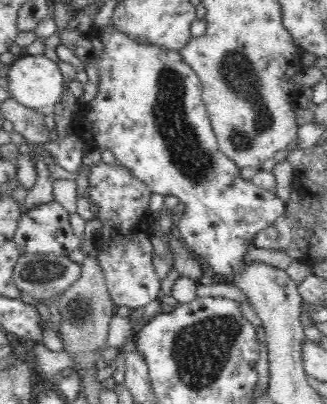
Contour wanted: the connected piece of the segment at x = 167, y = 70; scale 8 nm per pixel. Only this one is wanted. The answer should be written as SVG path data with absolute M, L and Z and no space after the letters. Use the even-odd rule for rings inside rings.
M112 19L97 36L103 43L103 50L94 53L91 62L101 78L98 94L88 103L88 112L72 116L71 129L85 140L86 146L113 153L115 160L139 177L152 193L177 196L184 204L184 211L179 223L174 226L176 233L212 277L219 281L232 281L245 270L245 254L253 247L252 241L257 232L274 225L284 215L286 204L274 191L243 179L239 167L219 150L202 100L201 80L179 52L157 48L148 42L137 42L119 32L112 25Z

